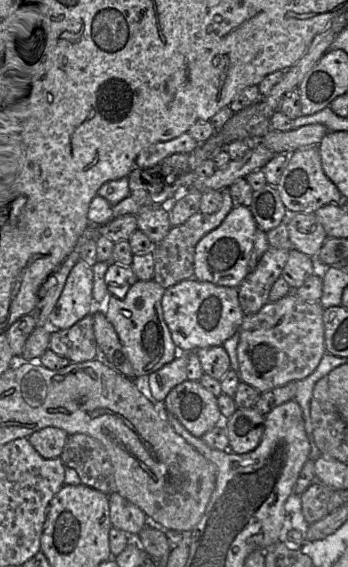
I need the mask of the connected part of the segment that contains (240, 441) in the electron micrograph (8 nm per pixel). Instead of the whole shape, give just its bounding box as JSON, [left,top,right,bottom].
[223,406,265,454]

